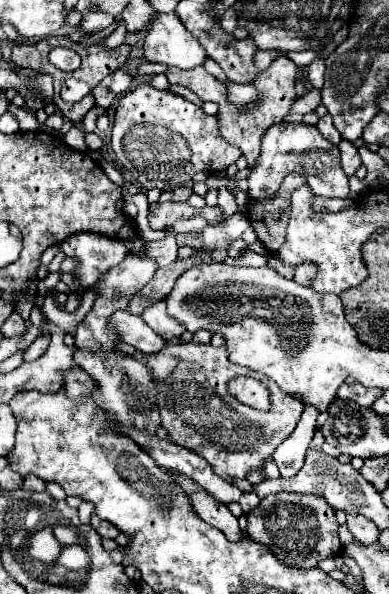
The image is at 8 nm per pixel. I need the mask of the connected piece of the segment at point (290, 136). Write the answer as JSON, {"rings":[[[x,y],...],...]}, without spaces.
{"rings":[[[277,123],[265,131],[261,139],[261,155],[257,165],[253,167],[253,173],[249,175],[249,189],[247,195],[253,201],[265,201],[273,199],[275,191],[279,189],[283,177],[289,173],[299,173],[307,179],[307,183],[315,195],[321,197],[349,197],[349,183],[347,175],[341,169],[341,159],[339,159],[339,149],[329,143],[315,125],[307,123]]]}

